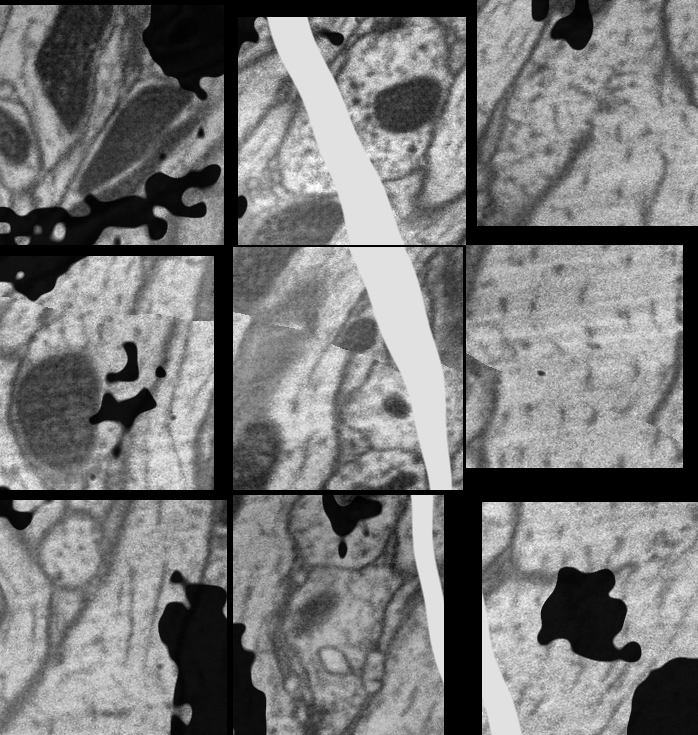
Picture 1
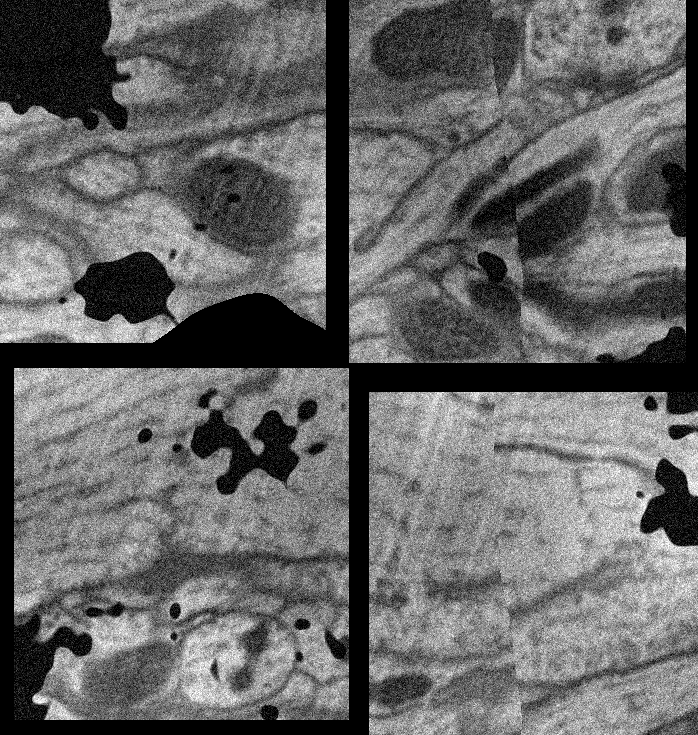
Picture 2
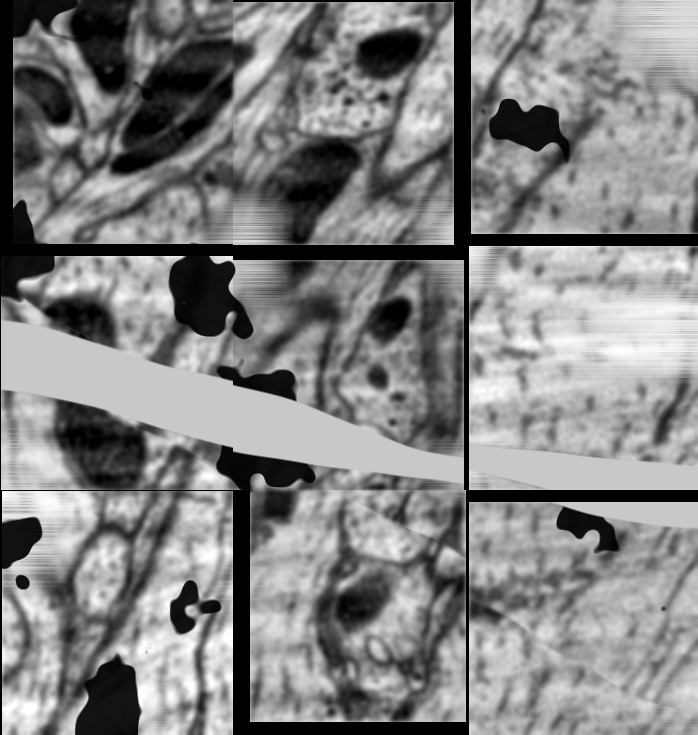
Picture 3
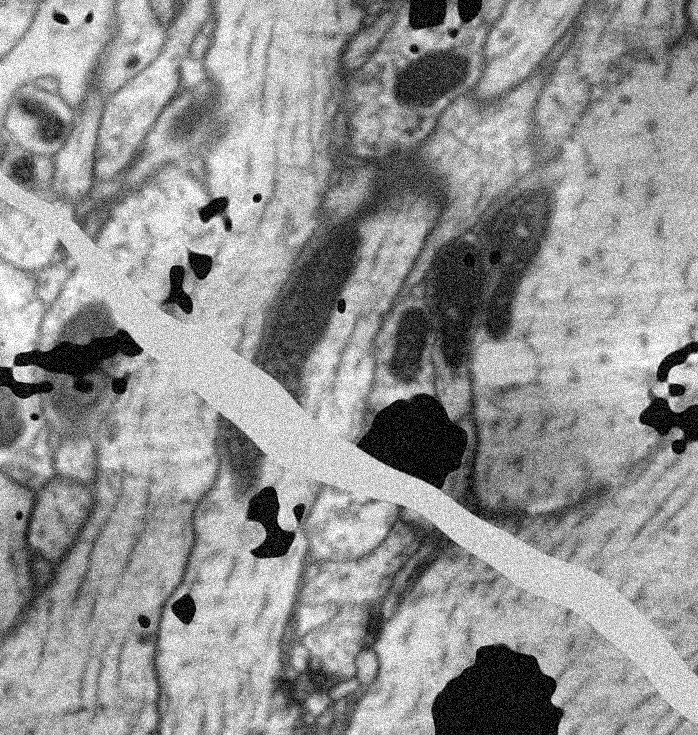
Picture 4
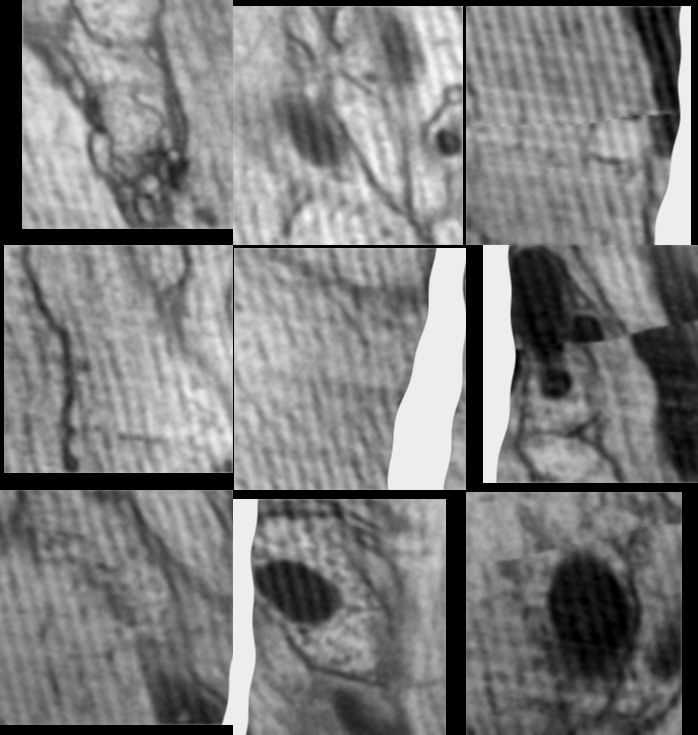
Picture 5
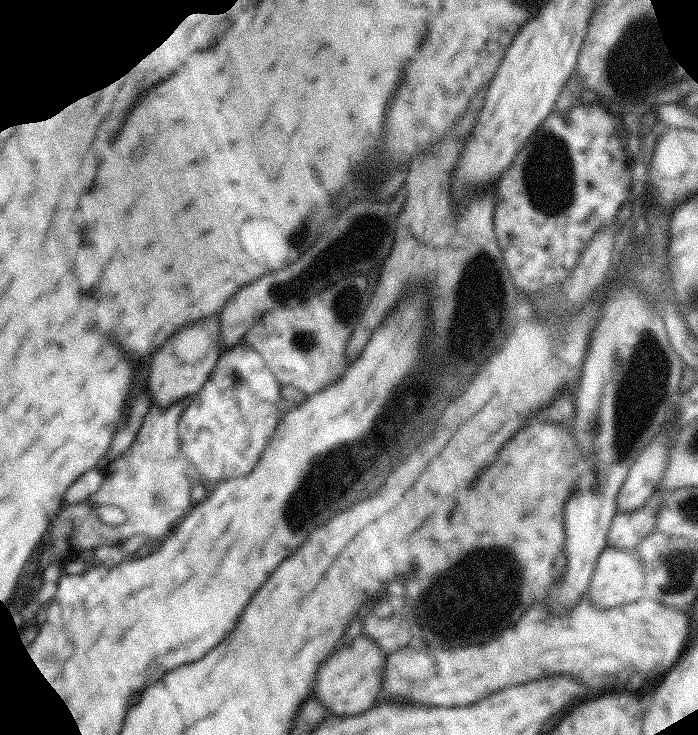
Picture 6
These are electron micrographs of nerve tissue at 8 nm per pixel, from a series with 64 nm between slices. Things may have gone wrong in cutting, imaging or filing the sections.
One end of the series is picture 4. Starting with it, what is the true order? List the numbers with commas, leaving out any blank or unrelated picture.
4, 5, 6, 1, 3, 2

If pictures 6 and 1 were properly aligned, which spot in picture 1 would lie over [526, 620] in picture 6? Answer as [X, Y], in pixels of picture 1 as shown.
[11, 368]

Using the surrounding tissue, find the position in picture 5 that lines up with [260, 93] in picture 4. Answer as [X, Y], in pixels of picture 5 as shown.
[248, 117]

